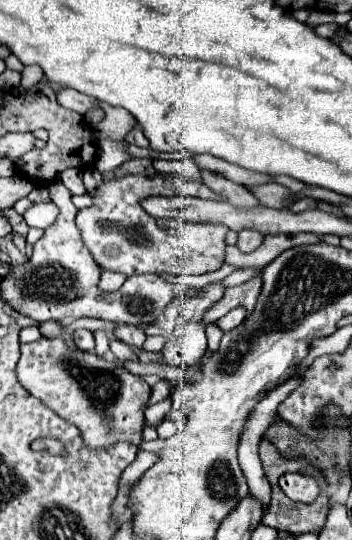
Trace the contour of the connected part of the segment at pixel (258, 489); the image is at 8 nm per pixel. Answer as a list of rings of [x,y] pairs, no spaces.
[[[304,375],[292,377],[292,379],[288,379],[284,385],[272,389],[272,391],[260,401],[260,407],[256,407],[256,411],[252,411],[252,415],[250,415],[250,419],[248,419],[248,423],[246,423],[244,431],[242,431],[242,437],[240,437],[238,461],[240,461],[240,467],[242,467],[244,475],[246,475],[248,487],[250,487],[250,491],[252,491],[252,497],[254,497],[256,501],[260,501],[264,509],[268,509],[268,505],[270,505],[270,499],[272,499],[272,487],[270,487],[270,483],[268,483],[268,479],[266,479],[266,475],[264,475],[264,469],[262,469],[262,463],[260,463],[260,457],[258,457],[258,445],[260,445],[260,439],[262,439],[264,431],[266,431],[268,425],[274,421],[274,415],[276,415],[276,409],[278,409],[280,401],[284,401],[284,399],[286,399],[300,383],[302,383],[302,379],[304,379]]]

